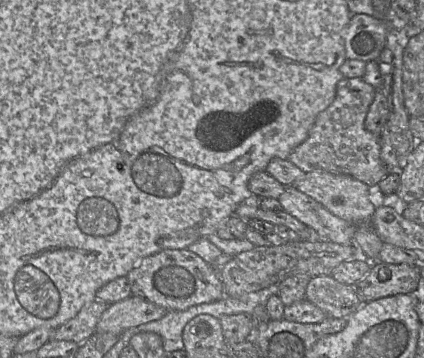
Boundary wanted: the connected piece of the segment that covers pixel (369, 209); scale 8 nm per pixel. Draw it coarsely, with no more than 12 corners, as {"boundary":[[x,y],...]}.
{"boundary":[[306,173],[293,186],[356,226],[373,264],[383,241],[370,223],[370,187],[348,175]]}

